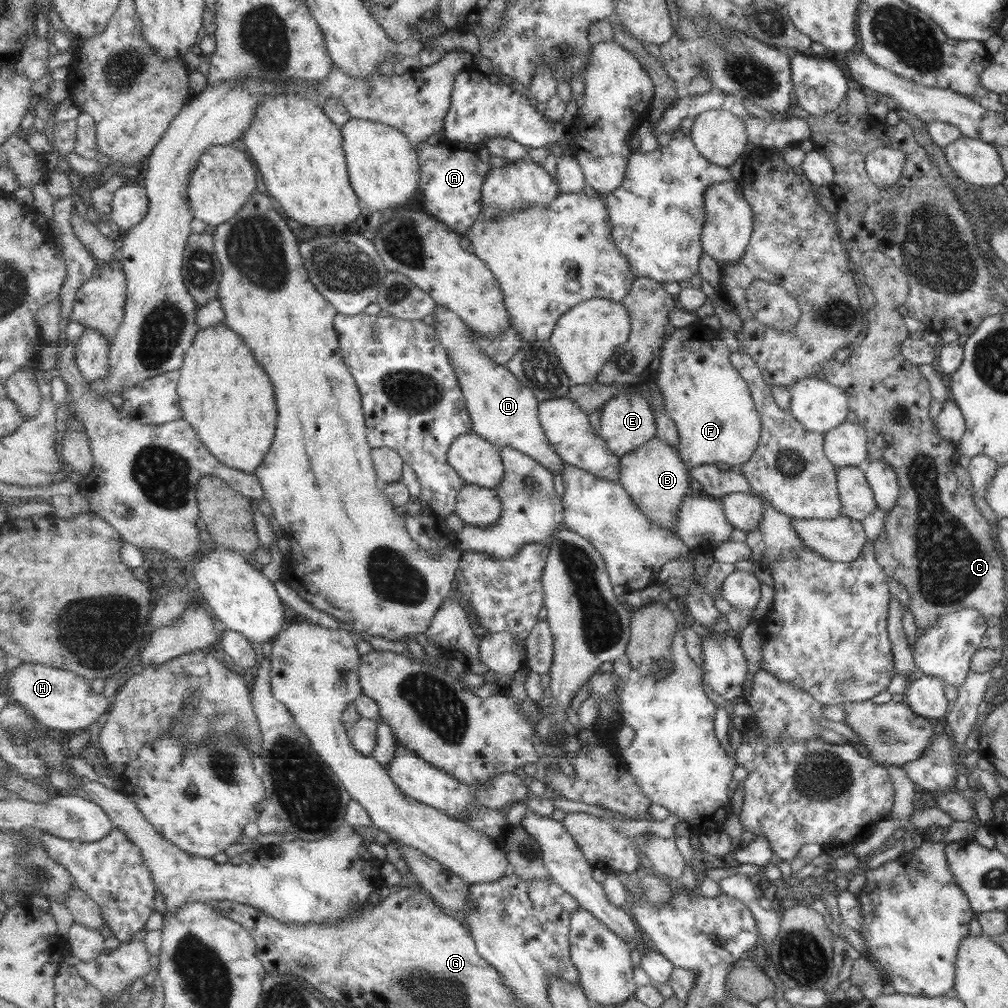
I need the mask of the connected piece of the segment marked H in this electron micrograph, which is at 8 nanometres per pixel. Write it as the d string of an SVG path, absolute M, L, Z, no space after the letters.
M22 662L12 671L9 681L12 698L19 700L43 727L50 729L64 730L64 732L94 729L102 724L112 707L112 699L94 691L91 682L86 677L60 667Z

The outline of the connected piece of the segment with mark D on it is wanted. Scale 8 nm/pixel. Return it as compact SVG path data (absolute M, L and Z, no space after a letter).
M439 304L434 318L439 338L449 348L449 355L453 358L456 374L475 422L475 432L500 448L512 446L532 455L532 458L552 472L559 470L563 476L567 462L560 456L543 427L540 418L541 400L536 396L535 390L519 380L506 365L498 364L483 352L483 348L473 340L471 332L474 329L451 308Z

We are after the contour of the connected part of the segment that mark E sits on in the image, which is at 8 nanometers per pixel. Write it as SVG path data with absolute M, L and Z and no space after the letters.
M618 393L603 408L603 425L599 432L617 455L623 457L646 442L658 437L659 426L655 410L640 393Z

